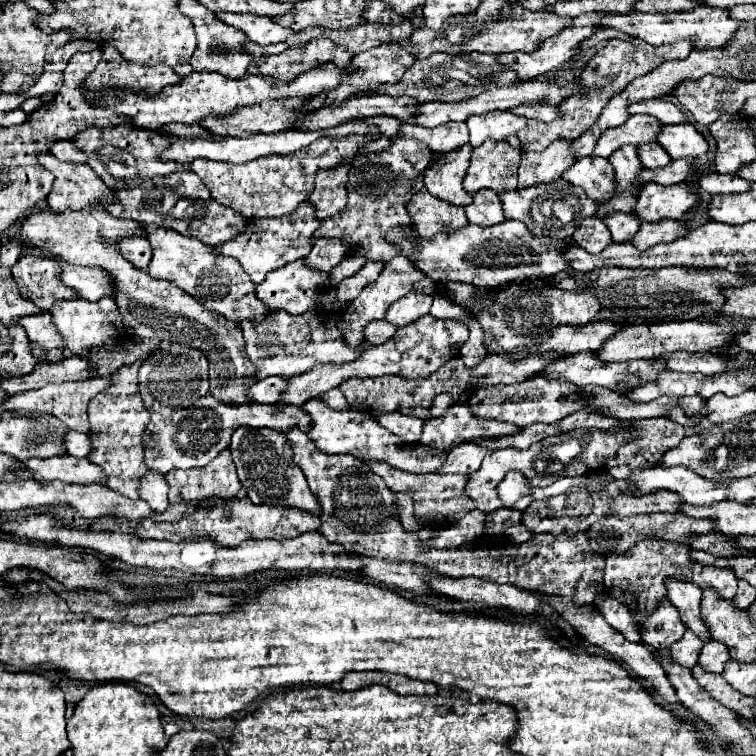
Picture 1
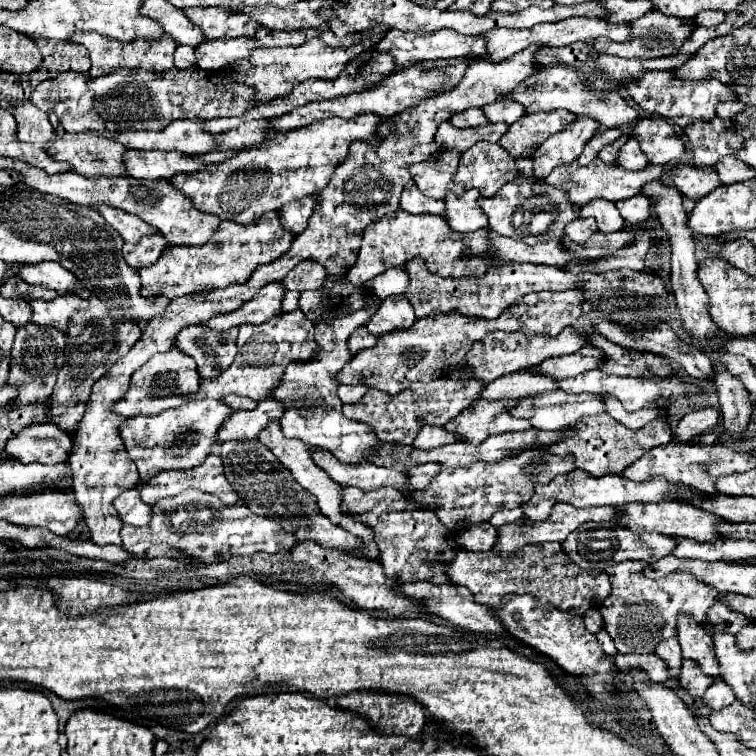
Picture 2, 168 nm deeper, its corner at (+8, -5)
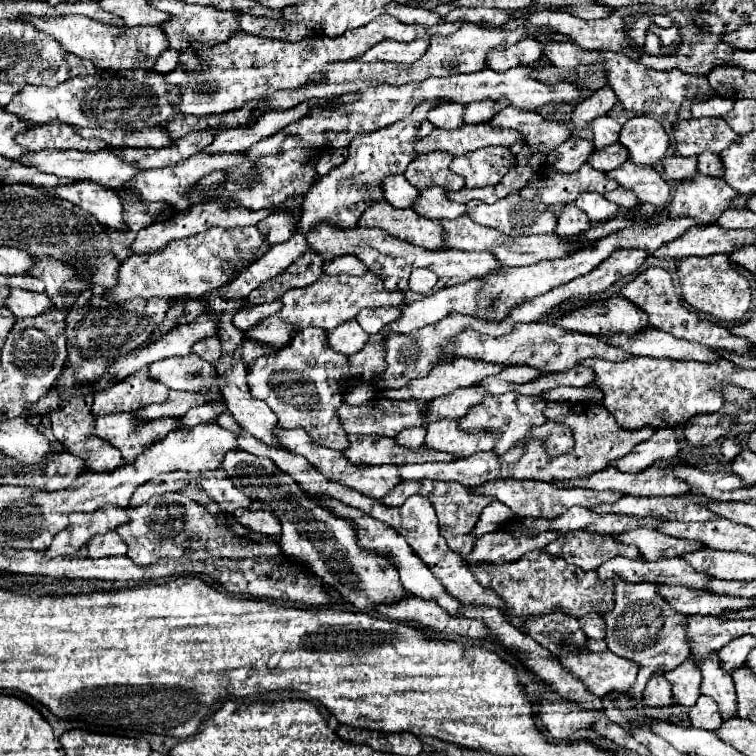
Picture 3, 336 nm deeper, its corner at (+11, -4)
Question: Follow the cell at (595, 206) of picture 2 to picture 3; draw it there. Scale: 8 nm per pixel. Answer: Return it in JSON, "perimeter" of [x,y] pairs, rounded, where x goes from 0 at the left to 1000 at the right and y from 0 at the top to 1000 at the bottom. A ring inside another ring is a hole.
{"perimeter":[[[767,255],[762,263],[762,271],[780,287],[780,295],[799,295],[817,282],[815,269],[788,255]]]}

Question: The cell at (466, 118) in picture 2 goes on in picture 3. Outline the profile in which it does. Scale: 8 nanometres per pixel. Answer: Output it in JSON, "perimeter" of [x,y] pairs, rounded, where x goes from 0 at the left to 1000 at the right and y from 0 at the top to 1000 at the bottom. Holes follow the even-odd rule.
{"perimeter":[[[582,136],[574,142],[571,149],[566,149],[566,160],[579,171],[603,171],[614,165],[611,147],[614,139],[608,136]]]}

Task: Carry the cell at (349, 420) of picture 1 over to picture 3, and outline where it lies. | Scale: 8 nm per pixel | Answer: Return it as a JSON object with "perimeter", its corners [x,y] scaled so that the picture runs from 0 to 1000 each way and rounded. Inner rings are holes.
{"perimeter":[[[407,433],[397,438],[376,462],[339,475],[328,488],[325,504],[333,525],[347,528],[365,546],[370,565],[399,565],[418,581],[418,586],[452,597],[460,591],[460,575],[455,573],[444,544],[455,530],[458,496],[460,472],[434,459],[431,438]]]}

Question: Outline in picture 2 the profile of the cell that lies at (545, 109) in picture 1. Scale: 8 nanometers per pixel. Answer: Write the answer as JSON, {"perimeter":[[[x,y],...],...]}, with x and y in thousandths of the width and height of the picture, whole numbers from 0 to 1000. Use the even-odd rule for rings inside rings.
{"perimeter":[[[671,130],[671,132],[657,132],[655,138],[644,138],[639,140],[642,153],[647,156],[647,161],[668,161],[668,164],[679,164],[681,159],[692,156],[692,140],[681,138],[681,132]]]}

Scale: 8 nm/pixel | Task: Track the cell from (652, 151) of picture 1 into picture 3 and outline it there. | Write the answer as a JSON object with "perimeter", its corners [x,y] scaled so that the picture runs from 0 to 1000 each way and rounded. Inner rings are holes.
{"perimeter":[[[810,189],[799,197],[786,197],[783,205],[778,208],[778,216],[791,226],[807,226],[823,218],[828,210],[831,210],[831,200],[820,189]]]}

